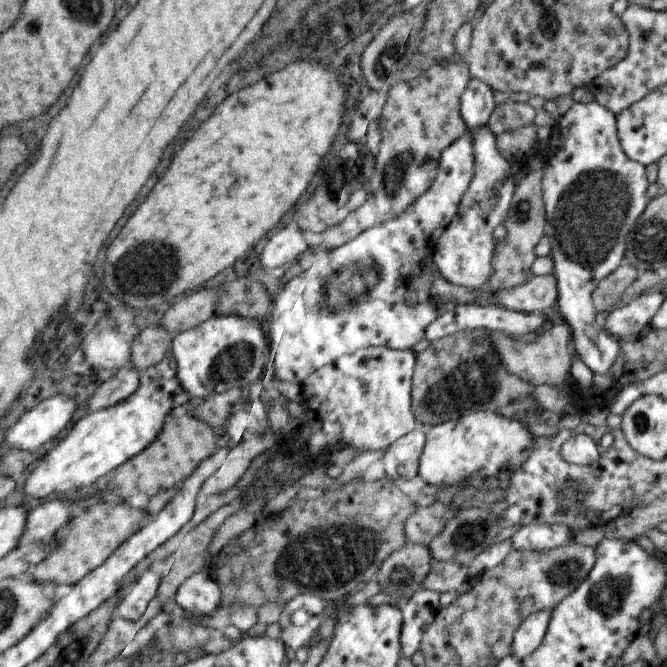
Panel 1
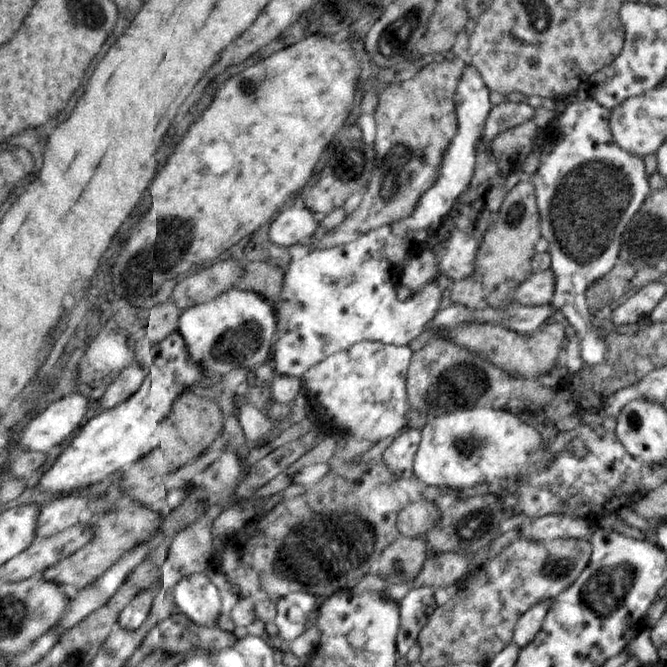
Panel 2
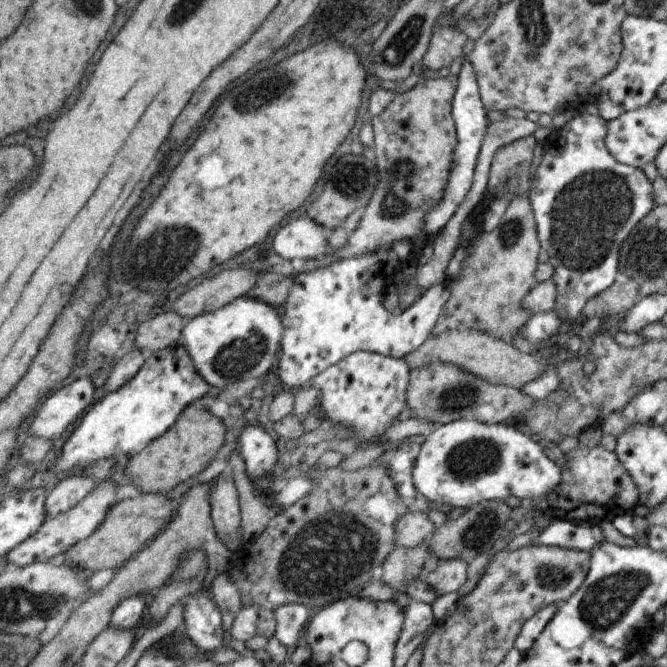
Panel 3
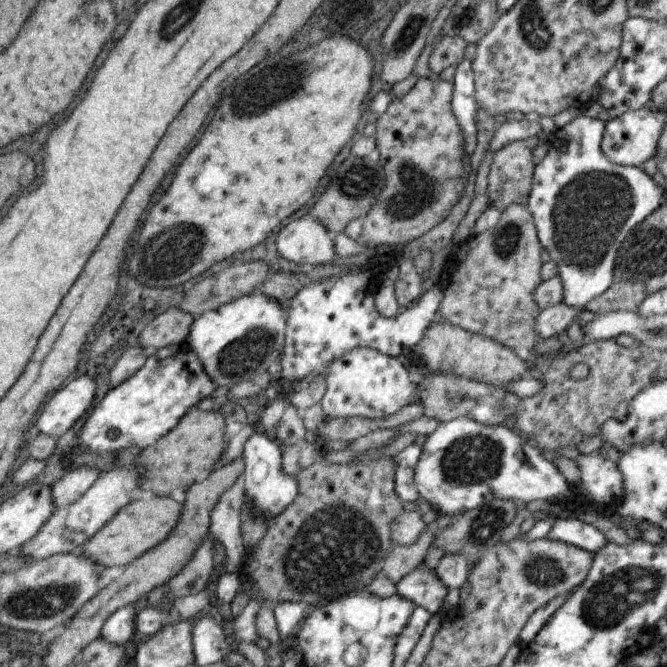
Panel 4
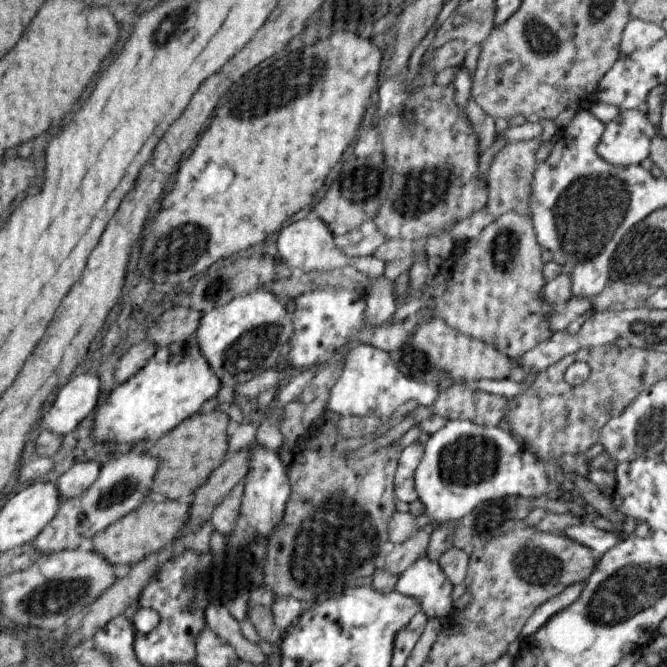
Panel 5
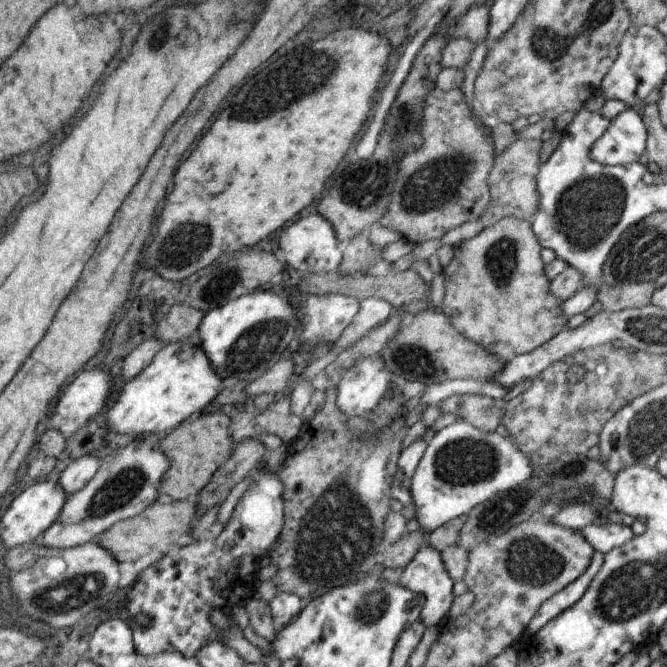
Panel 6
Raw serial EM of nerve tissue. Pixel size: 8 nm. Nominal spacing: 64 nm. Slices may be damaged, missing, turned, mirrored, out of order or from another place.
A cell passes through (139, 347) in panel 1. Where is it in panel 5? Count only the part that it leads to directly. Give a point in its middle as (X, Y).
(181, 323)

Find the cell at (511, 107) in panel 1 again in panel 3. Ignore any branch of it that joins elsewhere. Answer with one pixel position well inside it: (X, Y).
(501, 133)

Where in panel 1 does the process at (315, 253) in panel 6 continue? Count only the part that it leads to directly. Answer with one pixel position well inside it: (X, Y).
(288, 245)

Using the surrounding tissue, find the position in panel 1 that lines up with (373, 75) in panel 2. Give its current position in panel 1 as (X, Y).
(368, 95)

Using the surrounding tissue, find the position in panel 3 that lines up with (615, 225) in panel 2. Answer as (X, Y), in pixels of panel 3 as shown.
(614, 237)

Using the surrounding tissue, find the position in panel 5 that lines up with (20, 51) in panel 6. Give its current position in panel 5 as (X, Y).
(20, 51)

